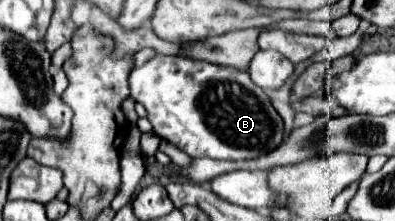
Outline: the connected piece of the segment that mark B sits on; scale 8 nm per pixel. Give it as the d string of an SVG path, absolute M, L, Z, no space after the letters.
M157 54L129 74L129 88L131 98L145 106L153 132L187 152L191 158L207 156L215 160L253 160L277 148L285 134L283 120L273 108L267 92L259 90L247 72L235 70L233 66L217 66L209 62L205 68L197 68L193 58Z

